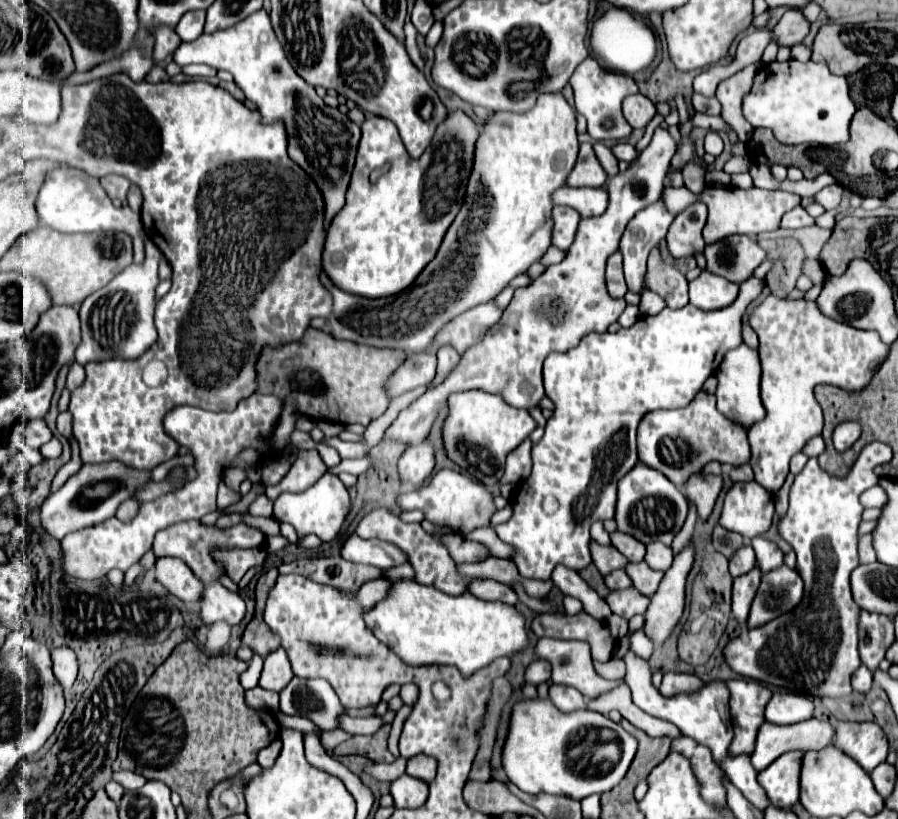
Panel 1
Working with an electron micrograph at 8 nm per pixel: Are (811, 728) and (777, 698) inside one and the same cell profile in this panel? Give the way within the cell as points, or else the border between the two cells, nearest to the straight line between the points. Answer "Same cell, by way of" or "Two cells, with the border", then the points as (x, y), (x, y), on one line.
Two cells, with the border (765, 721), (777, 724), (792, 724), (799, 723), (800, 721), (805, 721), (806, 719), (811, 719), (813, 717)

